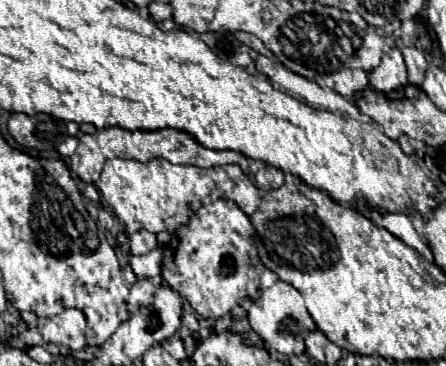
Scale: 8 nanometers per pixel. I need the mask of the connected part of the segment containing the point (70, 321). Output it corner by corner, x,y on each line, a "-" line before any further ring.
67,308
57,316
47,318
47,322
41,326
41,336
45,342
55,342
61,346
67,346
69,350
83,350
85,344
85,318
79,310

